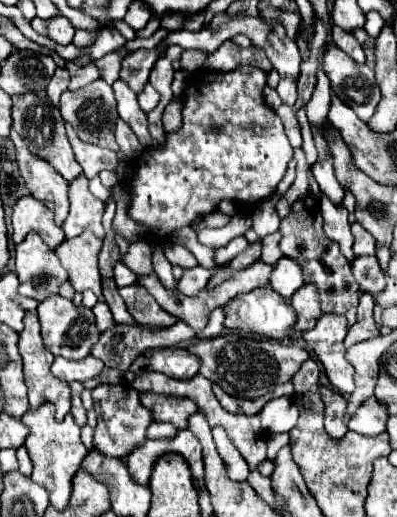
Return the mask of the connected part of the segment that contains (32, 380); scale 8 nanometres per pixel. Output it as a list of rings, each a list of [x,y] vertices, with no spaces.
[[[26,312],[24,318],[24,330],[18,334],[18,352],[24,360],[24,378],[26,378],[26,386],[28,386],[28,398],[30,398],[30,408],[32,406],[40,406],[42,402],[50,400],[56,406],[56,418],[64,418],[70,412],[70,386],[62,380],[58,380],[52,372],[50,366],[54,362],[54,356],[50,354],[50,350],[46,350],[42,336],[40,336],[40,322],[38,316],[34,312]]]

